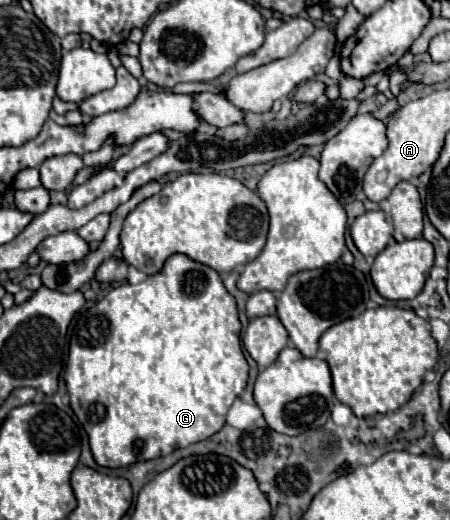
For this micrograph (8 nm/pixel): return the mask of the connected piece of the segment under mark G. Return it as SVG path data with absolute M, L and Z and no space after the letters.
M173 254L165 262L165 266L159 274L147 278L148 276L130 266L127 280L129 284L113 288L103 300L99 300L93 308L83 312L73 326L73 334L71 334L71 342L69 342L69 360L67 360L63 378L65 378L69 398L71 398L71 410L75 412L75 416L79 418L81 426L85 428L85 432L89 436L89 446L91 446L95 462L105 468L121 468L121 466L129 466L135 462L153 460L159 456L167 456L177 448L185 448L185 446L197 444L201 440L207 440L209 436L217 434L225 426L225 416L227 416L229 406L247 386L249 364L241 352L241 340L239 340L241 322L237 316L237 306L235 306L235 298L225 290L219 274L213 268L199 264L183 254Z

